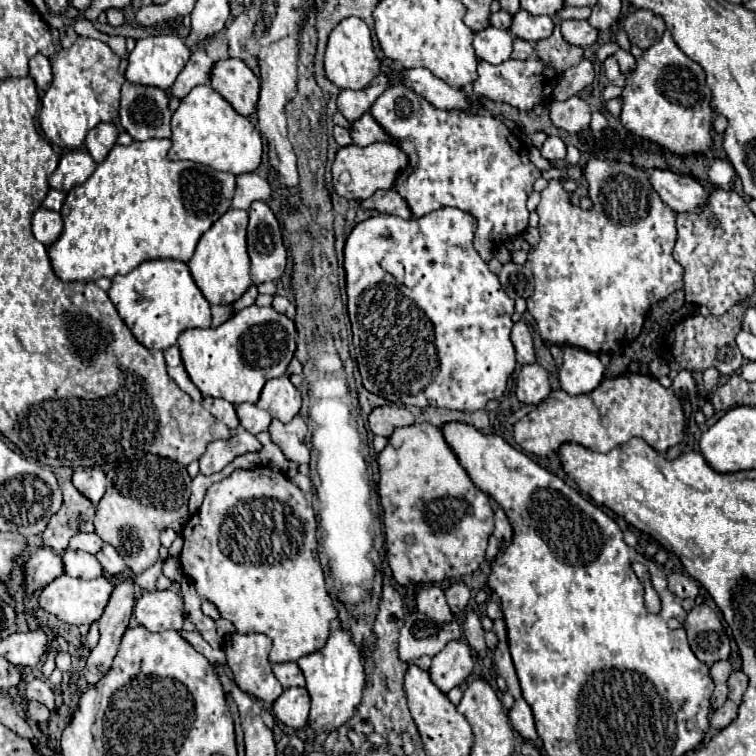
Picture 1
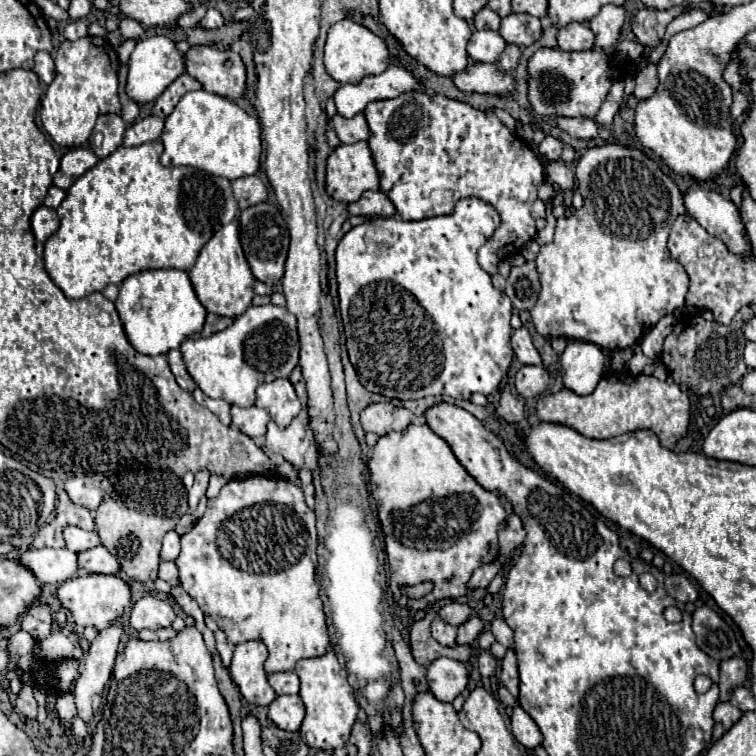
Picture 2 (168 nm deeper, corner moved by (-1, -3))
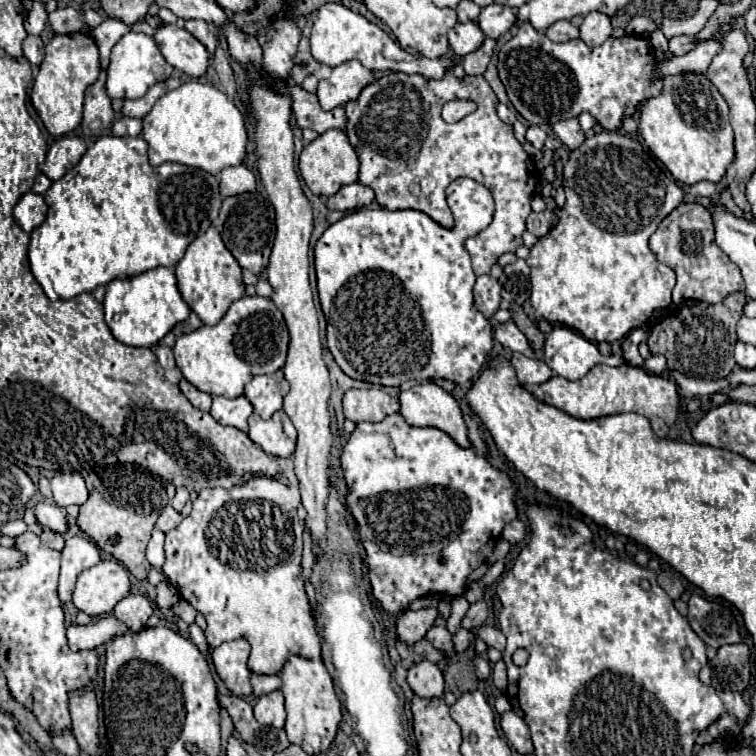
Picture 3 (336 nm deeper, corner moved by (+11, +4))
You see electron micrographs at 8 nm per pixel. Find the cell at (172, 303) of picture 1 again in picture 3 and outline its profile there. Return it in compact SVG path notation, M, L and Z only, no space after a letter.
M156 267L134 277L110 281L102 305L112 335L132 347L156 345L176 323L182 323L190 315L190 307L178 291L174 267Z

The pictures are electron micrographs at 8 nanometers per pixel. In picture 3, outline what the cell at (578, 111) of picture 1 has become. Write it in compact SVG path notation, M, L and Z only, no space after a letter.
M576 117L554 123L554 125L552 125L552 131L554 131L554 133L558 135L558 139L560 139L564 145L568 145L570 149L580 147L582 141L586 139L586 135L584 135L584 131L582 131L582 127L580 127L580 123L578 123Z

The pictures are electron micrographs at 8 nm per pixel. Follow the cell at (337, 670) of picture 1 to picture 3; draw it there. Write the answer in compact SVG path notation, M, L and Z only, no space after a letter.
M290 655L282 669L282 693L286 697L286 733L292 745L300 745L306 753L318 755L328 751L342 719L342 705L334 693L332 677L322 659L304 659Z

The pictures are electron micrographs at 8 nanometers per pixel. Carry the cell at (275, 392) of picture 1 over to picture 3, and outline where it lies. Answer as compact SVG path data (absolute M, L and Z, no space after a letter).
M256 375L248 385L244 395L254 405L254 411L262 419L270 419L278 409L282 409L280 385L274 375Z

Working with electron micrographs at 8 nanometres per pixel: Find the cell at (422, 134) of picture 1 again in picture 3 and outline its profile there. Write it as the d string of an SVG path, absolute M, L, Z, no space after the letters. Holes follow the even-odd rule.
M390 73L374 83L366 85L358 99L346 103L346 135L350 137L352 147L358 153L360 159L360 183L368 185L376 193L376 201L384 209L418 209L426 215L430 215L434 221L438 221L444 227L452 227L454 219L450 217L450 209L446 205L444 191L446 187L458 179L458 177L470 177L484 185L494 201L496 201L496 213L492 223L480 231L474 237L466 239L466 251L470 253L472 267L476 275L490 273L490 267L498 261L498 257L506 251L516 251L518 245L522 245L522 233L526 231L526 217L530 215L530 197L536 189L536 169L528 153L522 149L518 139L514 137L514 131L510 125L502 123L496 115L498 99L484 77L466 77L464 81L458 81L454 73L446 73L444 79L426 79L420 75L406 75L406 73ZM452 99L470 99L476 101L476 111L466 115L464 119L456 123L446 123L440 117L442 105ZM412 125L424 125L424 137L420 137L420 149L412 153Z

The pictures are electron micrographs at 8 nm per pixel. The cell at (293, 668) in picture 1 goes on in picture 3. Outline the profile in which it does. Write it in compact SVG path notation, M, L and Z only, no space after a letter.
M254 673L250 677L250 681L252 681L252 687L254 687L254 697L272 693L272 691L280 689L280 685L282 685L282 679L280 679L278 673L276 675L258 675L258 673Z

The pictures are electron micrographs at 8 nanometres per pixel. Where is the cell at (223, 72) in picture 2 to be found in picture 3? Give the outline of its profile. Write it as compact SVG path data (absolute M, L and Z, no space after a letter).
M164 25L154 35L164 59L178 71L190 77L206 77L212 65L212 55L208 49L192 37L188 31L176 25Z

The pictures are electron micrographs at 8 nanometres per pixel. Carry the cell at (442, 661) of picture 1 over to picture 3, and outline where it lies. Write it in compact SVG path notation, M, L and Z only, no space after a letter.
M422 659L408 669L408 685L418 697L442 697L444 693L444 675L436 663Z

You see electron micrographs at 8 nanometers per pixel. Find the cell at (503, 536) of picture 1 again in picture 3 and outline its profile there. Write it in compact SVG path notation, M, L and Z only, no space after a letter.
M514 519L510 523L504 525L504 531L502 531L502 539L508 541L510 545L514 543L522 543L526 539L526 525L522 519Z

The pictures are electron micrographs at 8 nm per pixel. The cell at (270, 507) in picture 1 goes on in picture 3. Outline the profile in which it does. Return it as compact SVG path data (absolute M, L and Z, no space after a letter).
M252 477L252 479L248 479L240 485L234 485L230 489L222 489L222 487L202 489L194 501L192 513L188 517L184 517L178 527L174 527L166 533L166 563L164 563L162 571L168 577L168 583L172 587L176 587L176 591L180 593L182 599L186 599L198 613L202 613L206 617L208 627L204 633L206 633L208 645L212 649L224 641L230 641L230 639L240 639L240 637L248 639L248 643L252 645L252 657L248 659L248 669L252 673L262 673L262 675L278 673L290 653L300 655L300 657L308 657L308 659L320 657L320 637L318 637L316 627L314 627L314 617L312 617L312 609L310 609L310 601L308 601L304 577L302 577L302 523L298 517L298 505L300 505L300 495L294 489L290 489L288 485L284 485L280 479Z

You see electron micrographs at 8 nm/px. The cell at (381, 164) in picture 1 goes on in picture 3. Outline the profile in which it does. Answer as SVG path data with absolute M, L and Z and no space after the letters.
M330 129L328 133L320 135L316 141L308 143L300 153L300 175L304 177L306 185L314 195L330 197L340 191L340 187L358 181L360 161L354 147L348 141L348 135L340 129Z

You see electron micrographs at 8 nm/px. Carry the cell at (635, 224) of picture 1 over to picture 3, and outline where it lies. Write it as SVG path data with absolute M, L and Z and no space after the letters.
M602 131L588 137L574 149L564 165L566 205L560 211L558 223L538 239L530 249L526 263L530 265L532 295L524 301L524 313L532 323L542 319L576 329L588 341L616 341L640 327L656 309L672 303L672 287L676 273L660 263L648 247L650 235L658 223L682 203L684 191L676 181L668 179L658 159L644 151L644 147L630 135L618 131Z

